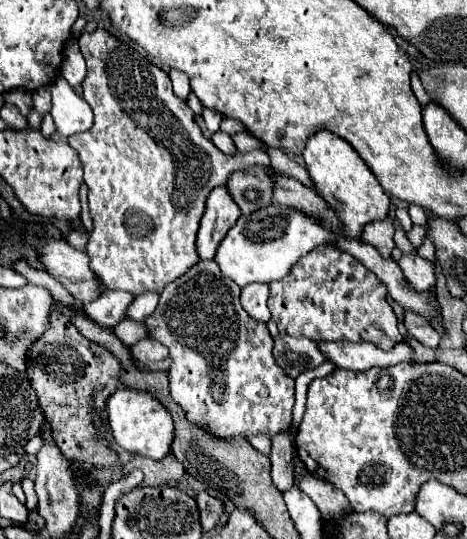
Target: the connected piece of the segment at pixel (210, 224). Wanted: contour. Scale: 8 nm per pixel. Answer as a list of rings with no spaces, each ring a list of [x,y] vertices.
[[[216,187],[208,197],[196,239],[198,255],[202,261],[214,257],[216,247],[220,245],[224,235],[234,227],[238,217],[240,217],[240,207],[232,199],[230,191],[226,187]]]

